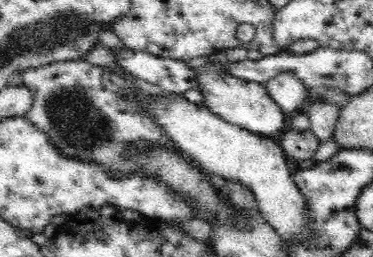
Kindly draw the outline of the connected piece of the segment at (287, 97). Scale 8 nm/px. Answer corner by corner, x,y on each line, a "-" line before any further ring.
289,70
272,75
263,86
285,115
300,111
301,103
306,99
305,84
297,74

